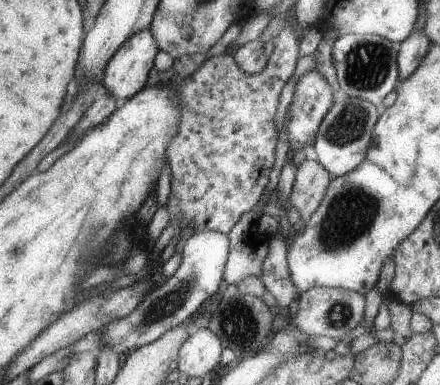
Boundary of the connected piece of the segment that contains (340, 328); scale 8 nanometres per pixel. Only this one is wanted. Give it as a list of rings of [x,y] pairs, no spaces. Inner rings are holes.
[[[329,287],[310,288],[301,293],[297,299],[299,310],[295,318],[290,318],[290,323],[297,325],[311,337],[328,336],[339,340],[361,322],[366,305],[366,298],[358,292]]]

